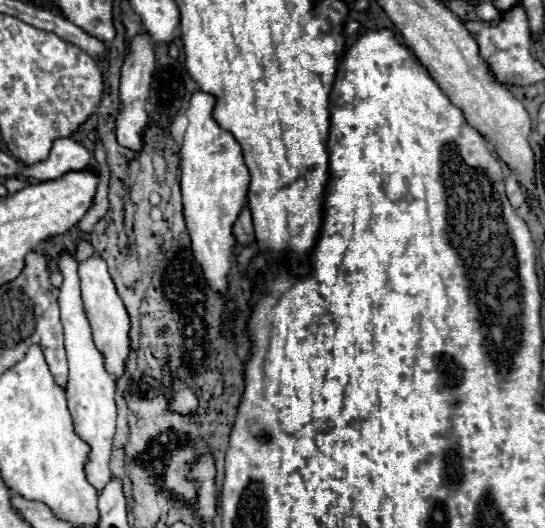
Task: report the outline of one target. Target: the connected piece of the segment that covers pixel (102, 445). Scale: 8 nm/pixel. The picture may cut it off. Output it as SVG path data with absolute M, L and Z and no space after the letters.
M62 250L56 264L64 276L64 280L60 284L58 304L60 304L60 320L64 326L64 346L66 346L68 368L70 368L68 382L66 382L68 410L70 410L76 434L90 446L90 454L84 464L86 480L98 492L102 492L104 484L108 484L108 480L110 480L108 462L110 462L110 448L112 448L112 438L114 438L114 430L116 430L116 404L114 404L116 380L106 372L104 358L92 340L92 330L90 330L88 318L84 314L84 304L80 298L76 258L72 256L70 250Z

